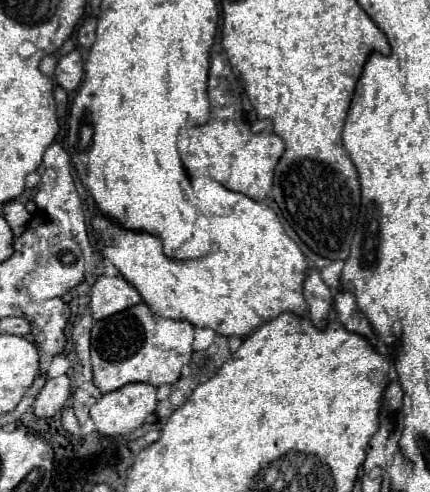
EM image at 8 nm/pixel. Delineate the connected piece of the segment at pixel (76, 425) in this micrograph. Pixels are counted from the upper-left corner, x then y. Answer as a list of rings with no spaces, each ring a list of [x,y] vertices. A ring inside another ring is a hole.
[[[64,408],[64,412],[62,412],[62,426],[70,434],[78,434],[80,432],[80,422],[78,422],[78,418],[76,418],[76,414],[74,414],[72,408]]]

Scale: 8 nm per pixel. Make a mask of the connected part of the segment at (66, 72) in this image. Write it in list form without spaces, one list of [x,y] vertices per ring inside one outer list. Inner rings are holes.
[[[76,50],[62,56],[54,74],[56,84],[62,86],[64,90],[72,92],[80,86],[82,78],[84,78],[84,60],[82,60],[82,56]]]

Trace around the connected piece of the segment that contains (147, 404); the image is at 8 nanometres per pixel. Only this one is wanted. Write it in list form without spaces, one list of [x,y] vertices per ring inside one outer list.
[[[134,382],[104,394],[92,408],[90,418],[100,434],[130,434],[140,428],[156,410],[156,388],[152,384]]]

